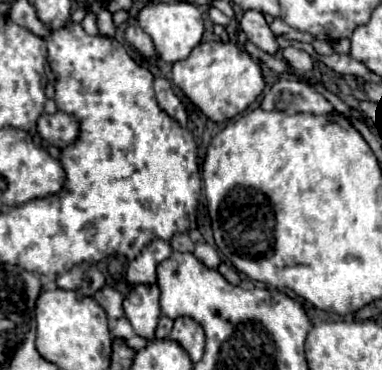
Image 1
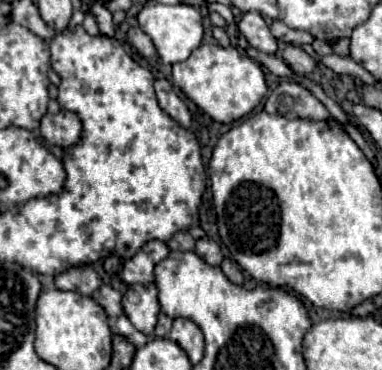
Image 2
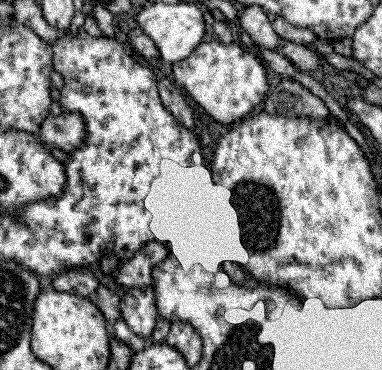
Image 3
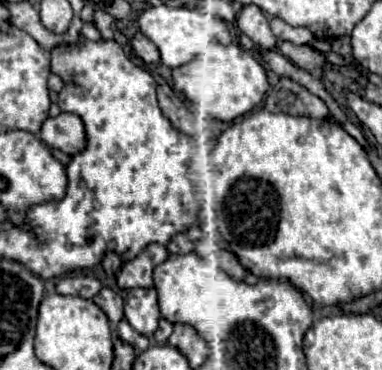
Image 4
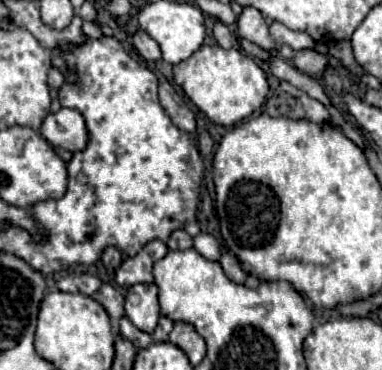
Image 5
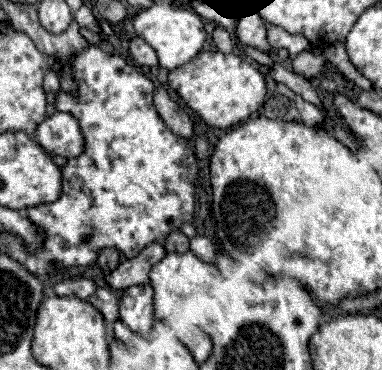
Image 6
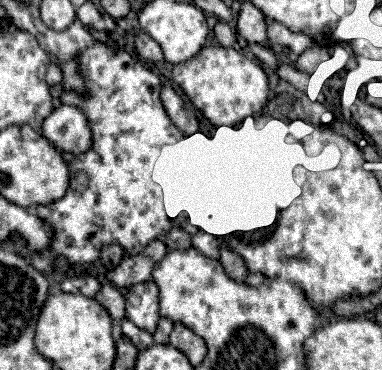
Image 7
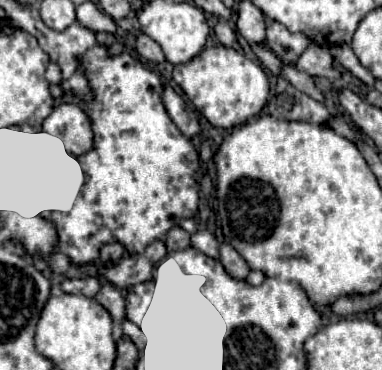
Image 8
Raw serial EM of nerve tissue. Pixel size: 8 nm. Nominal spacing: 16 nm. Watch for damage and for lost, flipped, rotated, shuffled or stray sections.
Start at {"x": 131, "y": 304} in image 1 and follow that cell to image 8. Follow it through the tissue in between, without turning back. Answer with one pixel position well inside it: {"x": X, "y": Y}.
{"x": 142, "y": 304}

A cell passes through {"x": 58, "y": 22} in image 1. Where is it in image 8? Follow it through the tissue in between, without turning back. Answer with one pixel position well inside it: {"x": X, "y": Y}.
{"x": 58, "y": 13}

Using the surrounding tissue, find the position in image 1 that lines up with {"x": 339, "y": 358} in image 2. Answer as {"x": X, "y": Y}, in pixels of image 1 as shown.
{"x": 341, "y": 362}

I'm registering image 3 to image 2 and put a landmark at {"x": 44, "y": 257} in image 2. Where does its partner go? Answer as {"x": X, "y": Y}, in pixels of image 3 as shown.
{"x": 42, "y": 258}

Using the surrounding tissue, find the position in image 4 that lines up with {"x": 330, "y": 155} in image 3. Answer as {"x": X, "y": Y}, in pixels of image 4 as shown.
{"x": 332, "y": 153}

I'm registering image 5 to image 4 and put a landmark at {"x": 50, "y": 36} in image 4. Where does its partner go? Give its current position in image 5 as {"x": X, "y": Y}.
{"x": 50, "y": 32}

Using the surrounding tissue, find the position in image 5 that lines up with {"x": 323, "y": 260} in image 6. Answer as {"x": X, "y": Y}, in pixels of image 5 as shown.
{"x": 318, "y": 264}

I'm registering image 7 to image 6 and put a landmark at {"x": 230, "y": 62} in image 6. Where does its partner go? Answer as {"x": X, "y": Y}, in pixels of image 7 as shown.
{"x": 231, "y": 58}

